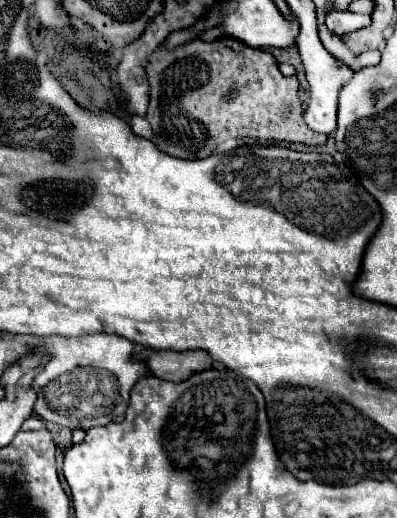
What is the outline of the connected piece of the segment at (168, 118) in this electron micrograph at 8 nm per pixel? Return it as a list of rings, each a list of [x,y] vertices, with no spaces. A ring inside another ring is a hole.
[[[221,36],[213,42],[197,38],[173,50],[159,44],[149,56],[147,78],[151,84],[147,120],[159,140],[157,148],[169,156],[207,158],[219,142],[229,138],[285,140],[311,146],[327,142],[325,134],[313,132],[303,122],[297,78],[283,76],[269,52],[251,48],[237,38]],[[233,90],[235,96],[225,100]]]

